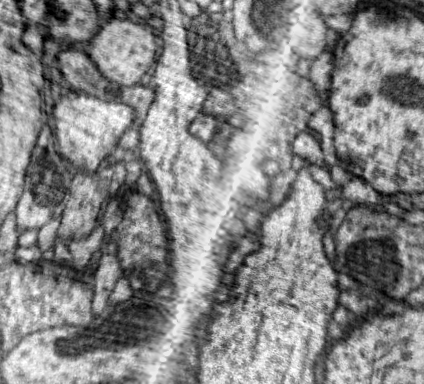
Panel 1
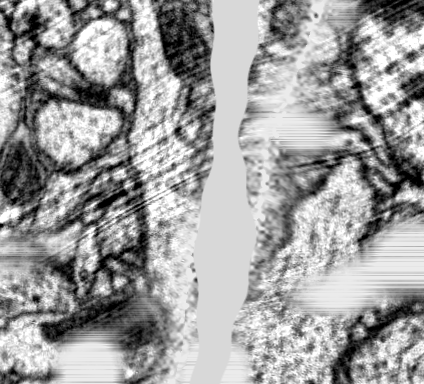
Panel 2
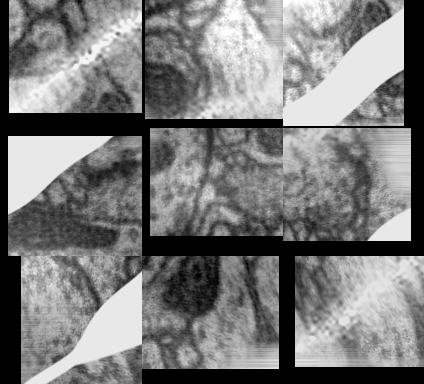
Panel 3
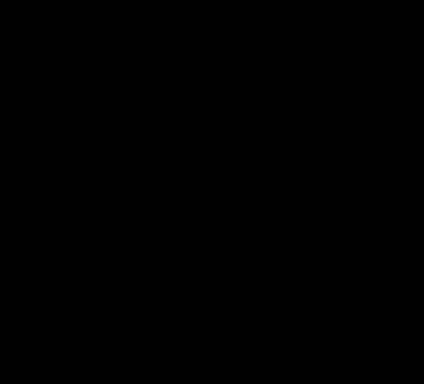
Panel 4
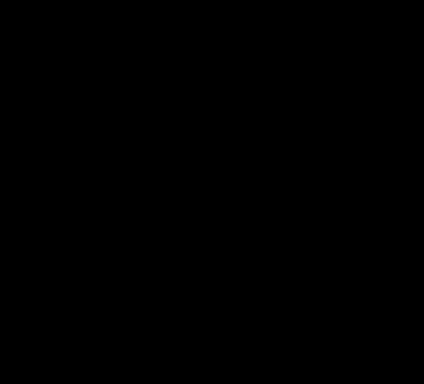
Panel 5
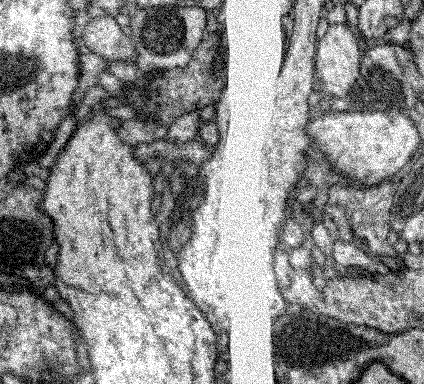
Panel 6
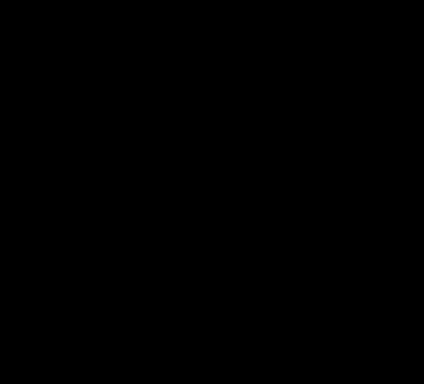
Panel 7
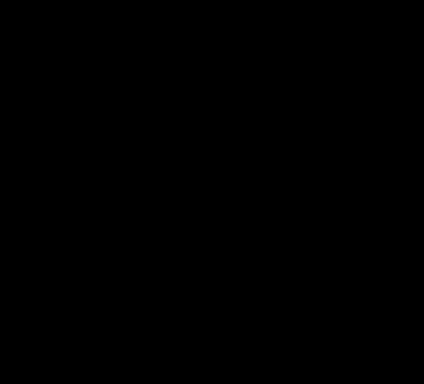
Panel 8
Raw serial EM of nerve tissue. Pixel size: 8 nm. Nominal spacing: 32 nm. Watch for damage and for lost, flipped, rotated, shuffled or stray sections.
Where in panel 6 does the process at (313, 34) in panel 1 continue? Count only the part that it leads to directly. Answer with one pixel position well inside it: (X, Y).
(106, 39)

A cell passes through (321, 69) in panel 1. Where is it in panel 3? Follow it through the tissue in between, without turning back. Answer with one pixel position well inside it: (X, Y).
(216, 164)

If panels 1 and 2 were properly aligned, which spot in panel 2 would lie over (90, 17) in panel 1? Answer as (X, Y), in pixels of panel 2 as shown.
(69, 25)

